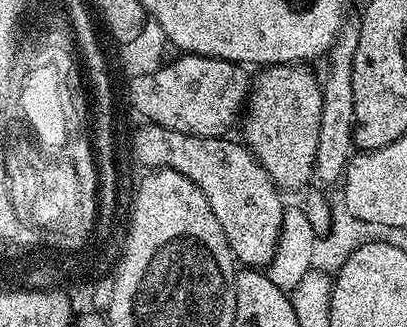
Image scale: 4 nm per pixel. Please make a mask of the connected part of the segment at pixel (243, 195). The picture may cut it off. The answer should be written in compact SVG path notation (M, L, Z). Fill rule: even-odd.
M150 122L142 125L135 132L135 141L131 148L135 151L133 160L136 165L144 164L144 169L172 168L185 174L205 194L205 202L217 214L217 222L221 222L221 230L225 230L225 238L231 247L231 255L243 266L266 266L271 263L273 254L277 250L279 235L283 229L283 209L280 189L275 187L261 162L252 154L246 143L238 139L221 136L190 136L162 128Z

